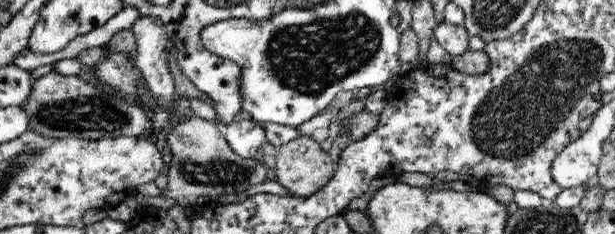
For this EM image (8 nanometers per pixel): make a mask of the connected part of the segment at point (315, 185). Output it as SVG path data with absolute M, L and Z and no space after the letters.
M300 135L282 146L276 146L276 169L274 175L280 185L288 188L294 195L300 198L308 197L316 193L330 181L336 165L329 152L321 147L321 138Z

